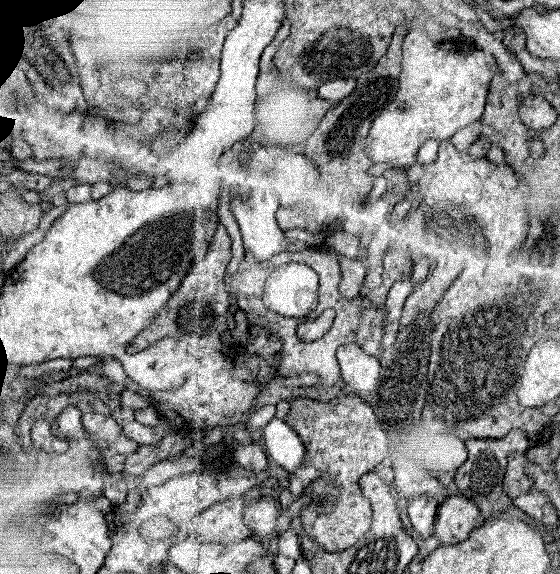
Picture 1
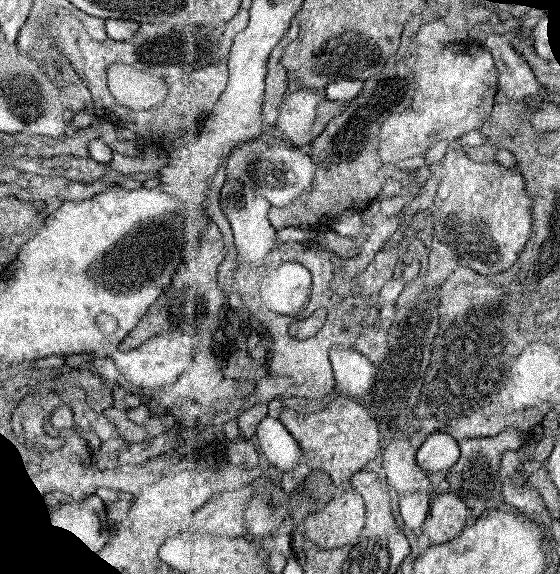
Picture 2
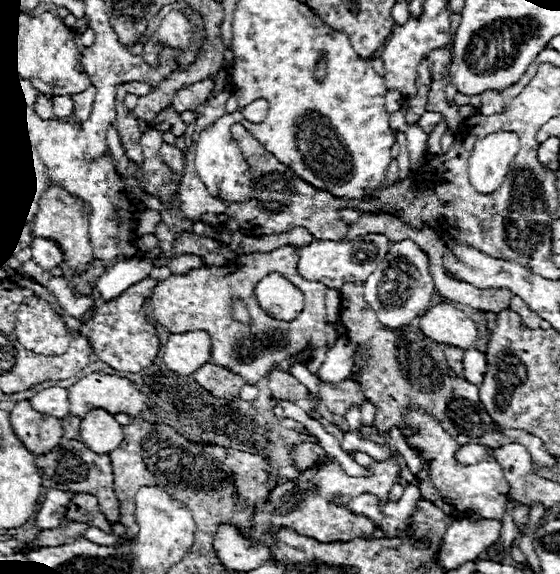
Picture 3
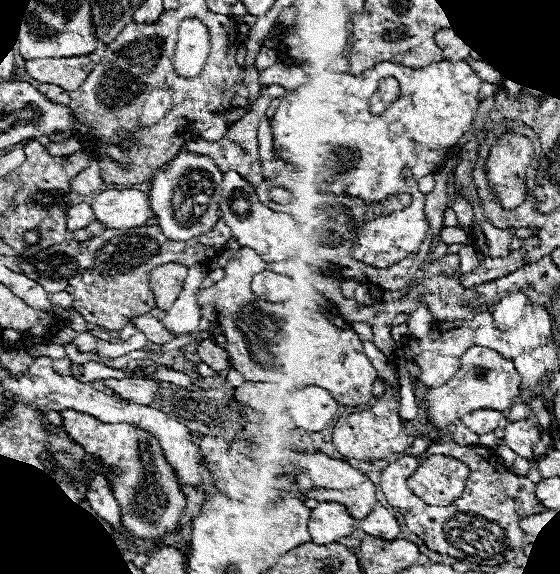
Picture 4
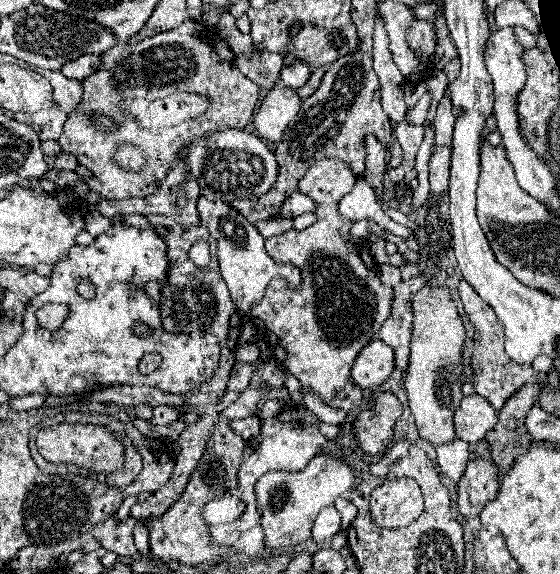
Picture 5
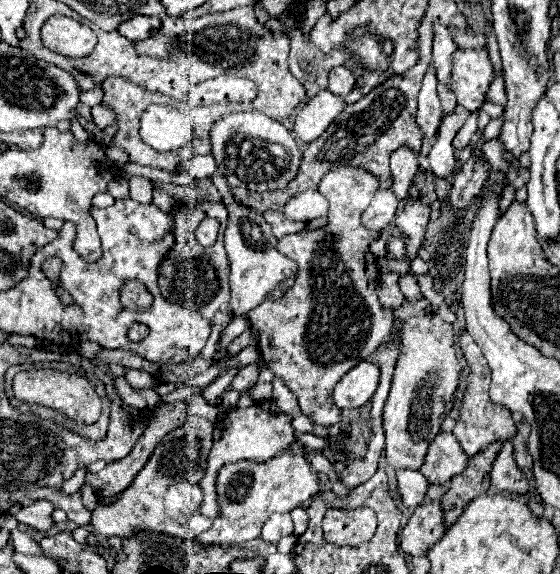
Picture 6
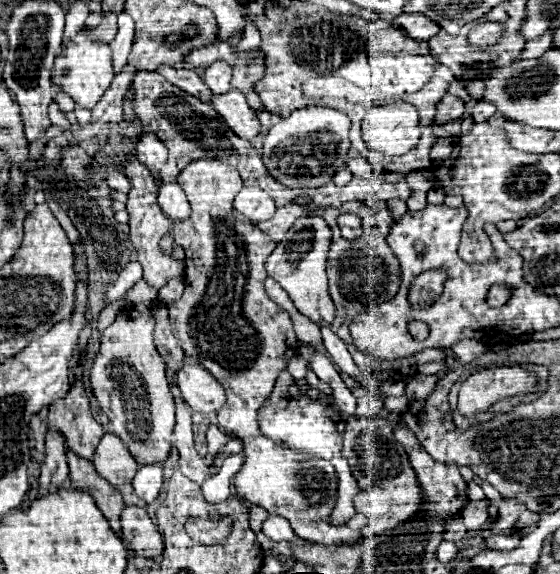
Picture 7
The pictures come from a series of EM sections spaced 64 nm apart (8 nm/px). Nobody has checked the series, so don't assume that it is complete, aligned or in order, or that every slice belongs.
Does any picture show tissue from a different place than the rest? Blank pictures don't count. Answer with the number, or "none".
none

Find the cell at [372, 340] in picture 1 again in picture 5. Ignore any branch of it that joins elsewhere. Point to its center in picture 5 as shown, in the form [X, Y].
[397, 331]

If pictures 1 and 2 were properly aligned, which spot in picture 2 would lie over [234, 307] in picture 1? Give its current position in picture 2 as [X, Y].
[226, 305]

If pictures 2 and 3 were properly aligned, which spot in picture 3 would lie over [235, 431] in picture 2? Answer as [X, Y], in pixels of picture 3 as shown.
[140, 230]

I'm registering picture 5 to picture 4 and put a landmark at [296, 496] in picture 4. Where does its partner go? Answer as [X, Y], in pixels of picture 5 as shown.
[459, 376]

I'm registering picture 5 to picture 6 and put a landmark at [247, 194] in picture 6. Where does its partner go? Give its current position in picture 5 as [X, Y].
[228, 203]

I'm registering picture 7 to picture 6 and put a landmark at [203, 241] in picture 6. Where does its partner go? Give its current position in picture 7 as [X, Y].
[356, 241]

